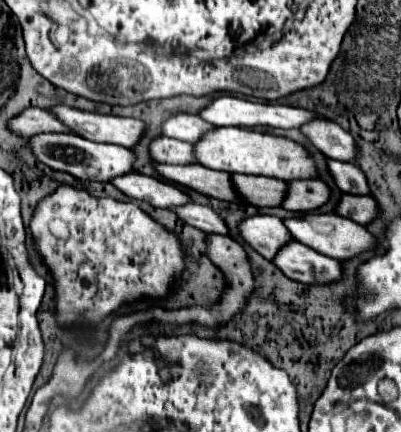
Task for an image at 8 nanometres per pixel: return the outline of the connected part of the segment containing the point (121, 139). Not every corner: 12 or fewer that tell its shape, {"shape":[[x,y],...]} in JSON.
{"shape":[[68,105],[48,109],[84,139],[132,147],[144,123]]}

